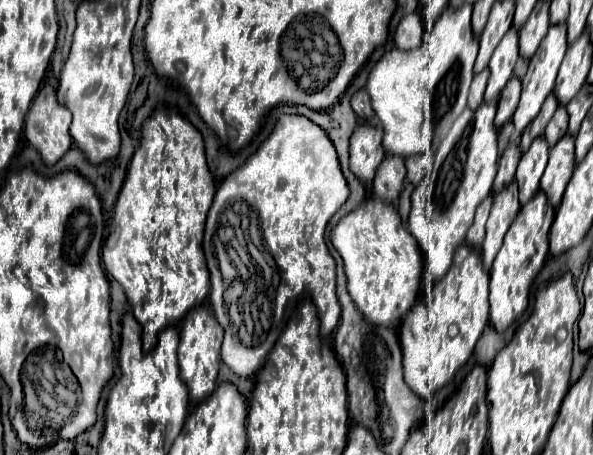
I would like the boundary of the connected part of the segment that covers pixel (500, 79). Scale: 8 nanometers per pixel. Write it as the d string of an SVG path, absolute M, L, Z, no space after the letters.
M510 27L508 33L498 43L498 47L494 49L490 65L488 65L490 79L484 93L486 101L494 101L500 97L500 91L504 89L506 81L512 77L516 59L518 59L518 31L516 27Z

